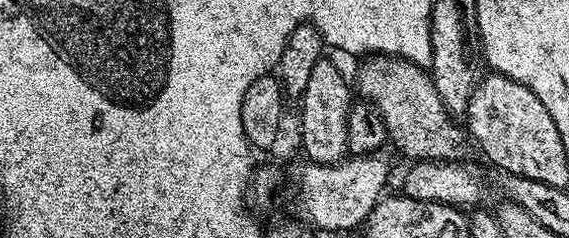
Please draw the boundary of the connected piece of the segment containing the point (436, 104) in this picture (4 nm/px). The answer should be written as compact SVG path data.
M377 54L366 59L359 70L359 90L364 99L378 110L387 125L390 139L399 145L407 160L445 162L460 157L463 150L465 130L445 108L437 92L434 80L424 67L407 62L404 58L393 58Z

